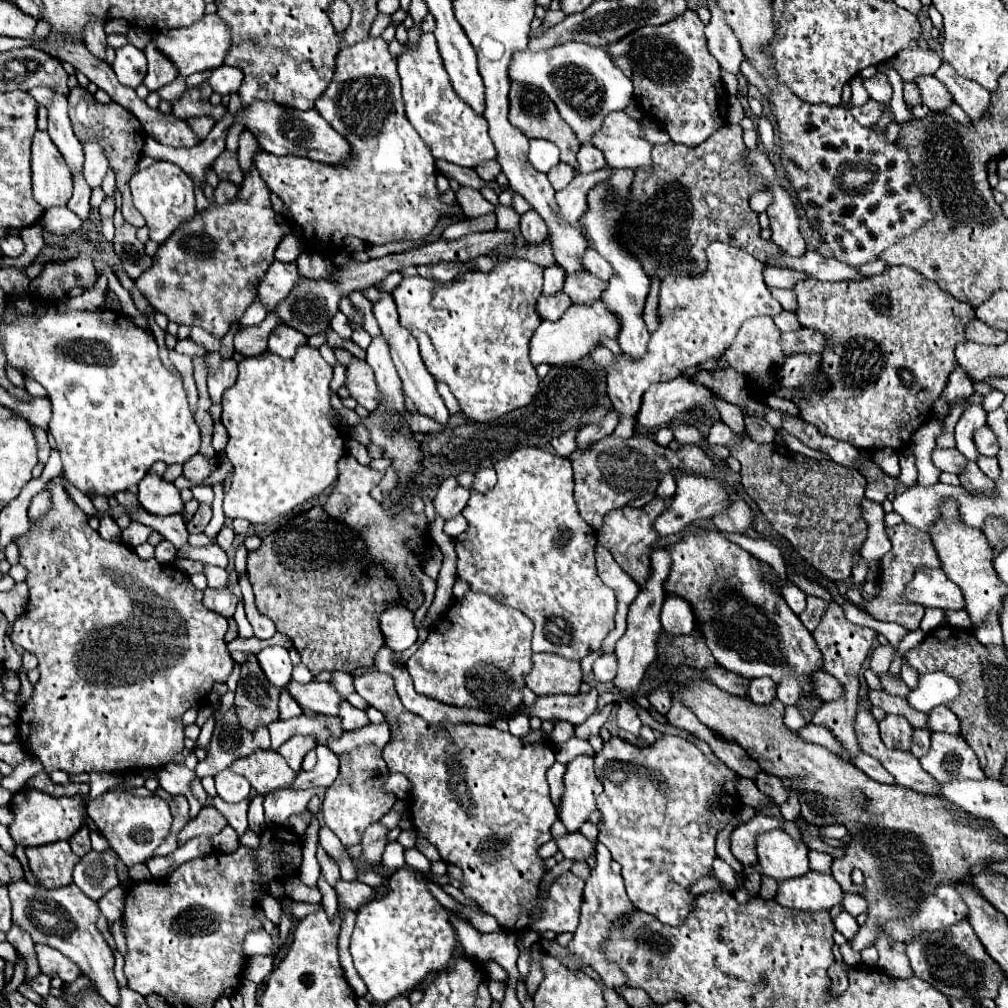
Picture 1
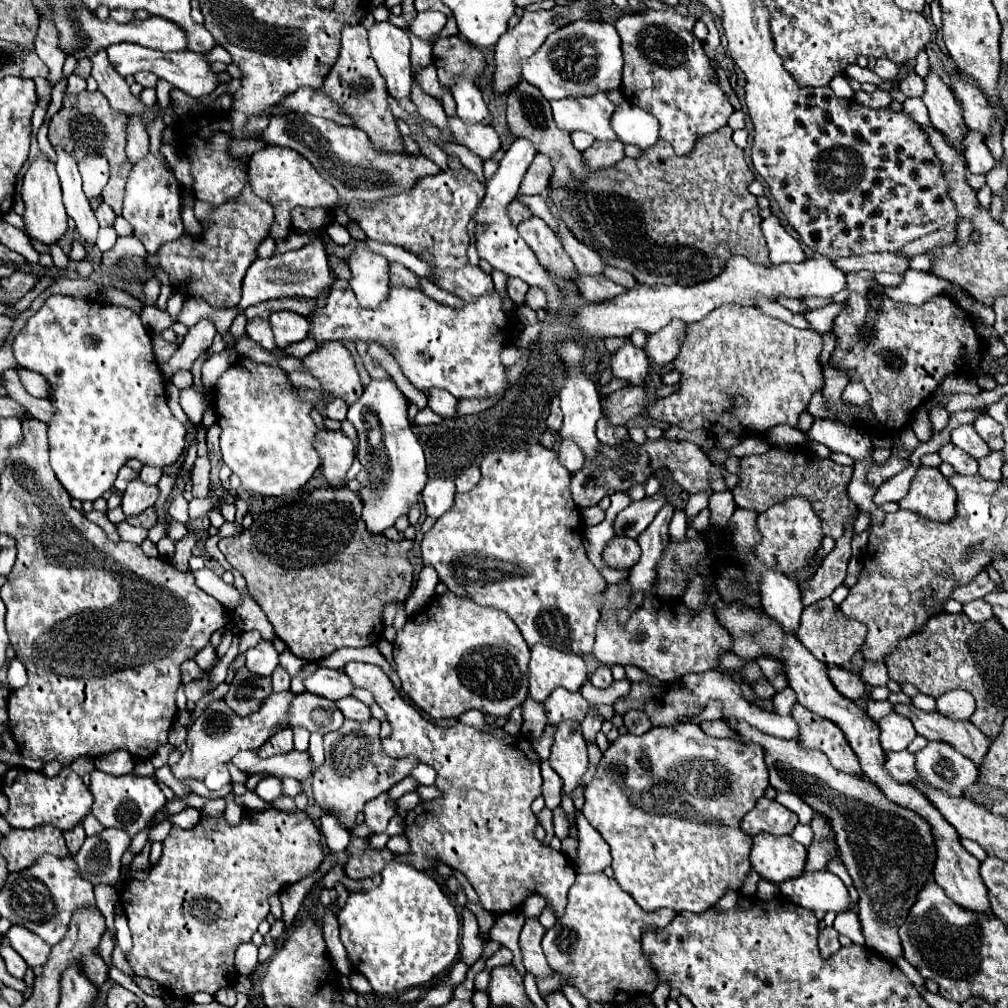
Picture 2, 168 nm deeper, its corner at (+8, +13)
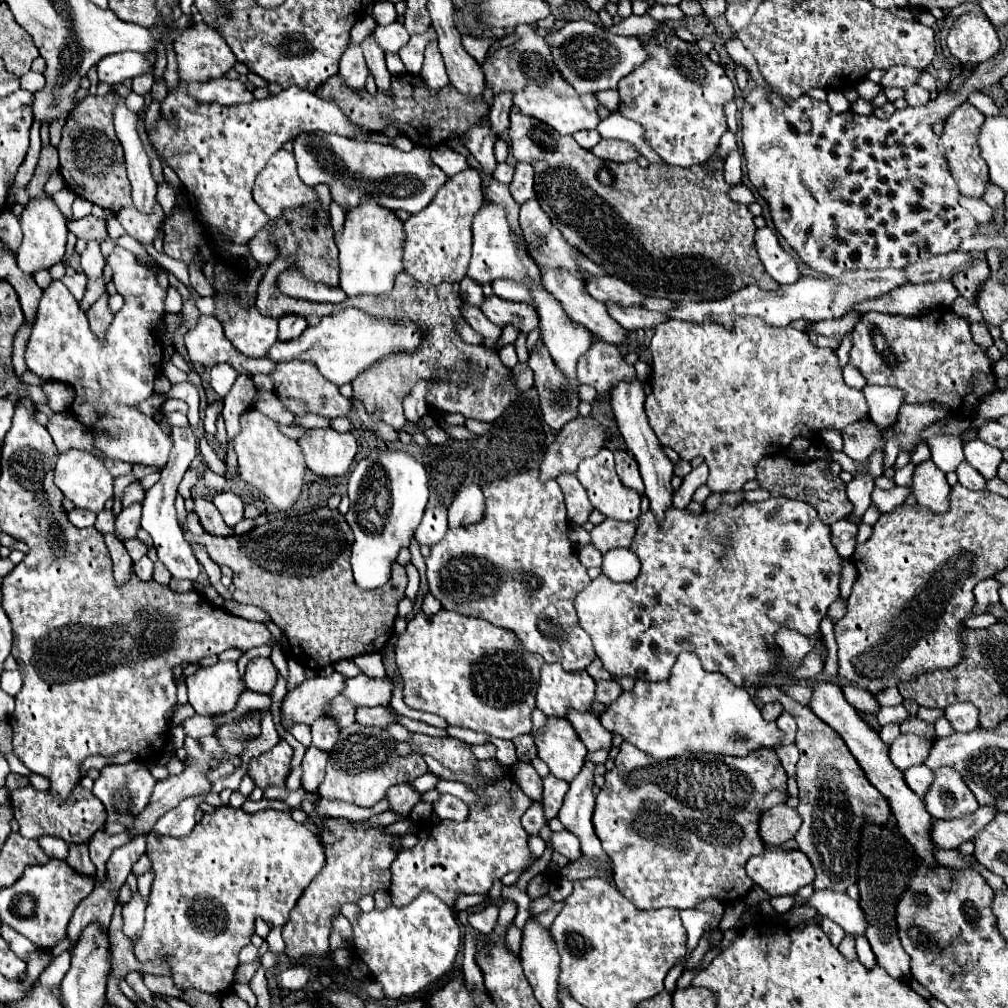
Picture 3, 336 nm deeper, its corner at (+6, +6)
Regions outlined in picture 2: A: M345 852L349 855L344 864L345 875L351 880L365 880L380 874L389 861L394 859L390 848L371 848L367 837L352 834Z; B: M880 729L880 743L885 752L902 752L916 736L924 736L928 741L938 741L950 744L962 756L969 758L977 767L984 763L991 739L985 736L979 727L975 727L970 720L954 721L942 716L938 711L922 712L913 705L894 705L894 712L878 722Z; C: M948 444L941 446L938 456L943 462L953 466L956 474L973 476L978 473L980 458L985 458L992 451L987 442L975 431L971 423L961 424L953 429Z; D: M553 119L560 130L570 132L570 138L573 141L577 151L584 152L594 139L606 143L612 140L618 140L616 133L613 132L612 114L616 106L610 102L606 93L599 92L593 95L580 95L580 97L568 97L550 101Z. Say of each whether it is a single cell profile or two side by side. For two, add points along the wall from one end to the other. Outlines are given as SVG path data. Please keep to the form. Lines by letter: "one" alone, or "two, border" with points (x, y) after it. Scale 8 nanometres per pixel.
A: one
B: two, border (894, 712), (901, 713), (912, 724), (918, 734)
C: two, border (950, 442), (961, 447), (977, 460)
D: two, border (570, 132), (576, 130), (587, 131), (594, 138)

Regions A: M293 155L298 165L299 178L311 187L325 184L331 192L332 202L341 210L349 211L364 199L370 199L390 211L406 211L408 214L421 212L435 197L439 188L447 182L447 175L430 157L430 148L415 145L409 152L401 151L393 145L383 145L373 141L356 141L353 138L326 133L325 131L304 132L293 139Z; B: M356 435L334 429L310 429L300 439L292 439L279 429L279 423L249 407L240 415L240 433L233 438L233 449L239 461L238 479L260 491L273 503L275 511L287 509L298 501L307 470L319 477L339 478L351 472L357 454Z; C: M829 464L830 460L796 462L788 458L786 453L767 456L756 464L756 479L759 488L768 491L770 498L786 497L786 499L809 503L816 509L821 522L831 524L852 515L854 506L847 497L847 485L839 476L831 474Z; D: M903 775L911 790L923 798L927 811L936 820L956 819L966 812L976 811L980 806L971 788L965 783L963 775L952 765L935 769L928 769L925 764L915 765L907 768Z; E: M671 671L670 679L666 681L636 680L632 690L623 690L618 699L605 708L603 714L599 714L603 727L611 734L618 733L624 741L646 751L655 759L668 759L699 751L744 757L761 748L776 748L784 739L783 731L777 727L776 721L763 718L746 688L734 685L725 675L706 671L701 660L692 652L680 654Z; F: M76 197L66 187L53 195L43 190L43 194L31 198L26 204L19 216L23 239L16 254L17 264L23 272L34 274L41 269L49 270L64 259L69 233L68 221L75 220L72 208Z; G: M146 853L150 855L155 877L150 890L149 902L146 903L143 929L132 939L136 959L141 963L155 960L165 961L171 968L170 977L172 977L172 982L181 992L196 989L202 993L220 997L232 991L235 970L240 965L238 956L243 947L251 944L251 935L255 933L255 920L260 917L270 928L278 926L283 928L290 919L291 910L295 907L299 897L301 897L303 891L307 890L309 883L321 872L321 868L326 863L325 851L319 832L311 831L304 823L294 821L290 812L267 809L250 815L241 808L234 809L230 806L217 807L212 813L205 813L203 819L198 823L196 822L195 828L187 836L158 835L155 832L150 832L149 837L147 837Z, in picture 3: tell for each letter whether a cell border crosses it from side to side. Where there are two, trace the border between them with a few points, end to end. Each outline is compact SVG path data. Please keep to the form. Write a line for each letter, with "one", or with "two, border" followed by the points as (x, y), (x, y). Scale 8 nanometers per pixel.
A: one
B: two, border (298, 439), (297, 442), (308, 469)
C: one
D: two, border (932, 769), (933, 778), (923, 797)
E: one
F: two, border (52, 195), (52, 200), (68, 220)
G: one

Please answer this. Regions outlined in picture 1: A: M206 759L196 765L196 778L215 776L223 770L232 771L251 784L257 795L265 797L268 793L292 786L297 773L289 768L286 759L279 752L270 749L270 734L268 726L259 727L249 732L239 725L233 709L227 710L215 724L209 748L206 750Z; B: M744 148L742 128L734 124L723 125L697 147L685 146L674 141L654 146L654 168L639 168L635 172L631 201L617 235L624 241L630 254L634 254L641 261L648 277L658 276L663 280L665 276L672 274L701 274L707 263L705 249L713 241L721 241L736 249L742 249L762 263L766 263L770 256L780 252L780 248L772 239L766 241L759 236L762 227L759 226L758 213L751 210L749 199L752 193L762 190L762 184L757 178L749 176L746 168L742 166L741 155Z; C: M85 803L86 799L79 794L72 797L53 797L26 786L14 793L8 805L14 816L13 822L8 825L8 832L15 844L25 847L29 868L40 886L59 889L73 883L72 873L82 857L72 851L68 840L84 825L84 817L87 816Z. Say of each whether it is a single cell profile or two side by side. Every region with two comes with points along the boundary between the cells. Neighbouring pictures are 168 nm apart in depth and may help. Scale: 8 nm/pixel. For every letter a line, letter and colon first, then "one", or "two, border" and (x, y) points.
A: two, border (269, 748), (258, 748), (247, 756), (237, 758), (228, 769)
B: one
C: two, border (67, 840), (61, 839), (25, 848)

